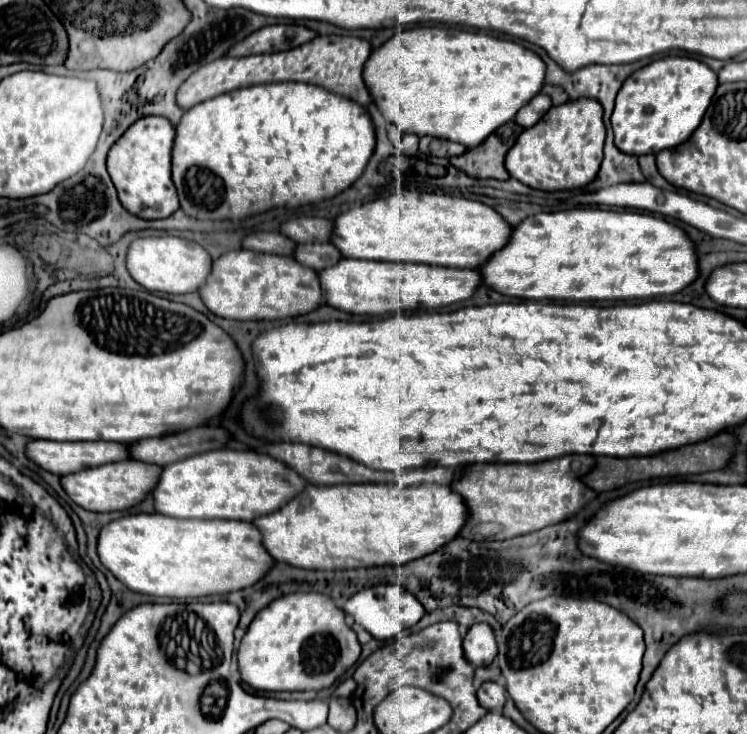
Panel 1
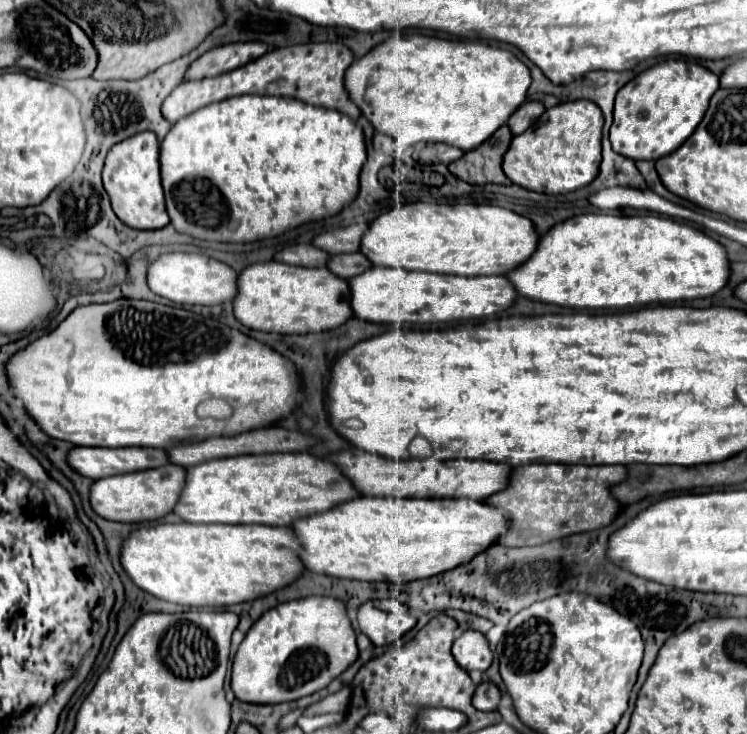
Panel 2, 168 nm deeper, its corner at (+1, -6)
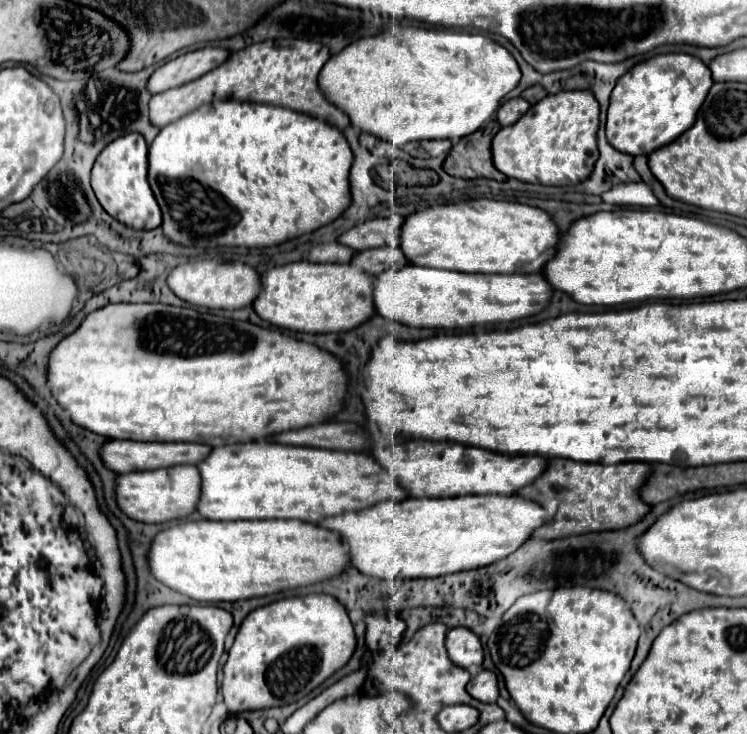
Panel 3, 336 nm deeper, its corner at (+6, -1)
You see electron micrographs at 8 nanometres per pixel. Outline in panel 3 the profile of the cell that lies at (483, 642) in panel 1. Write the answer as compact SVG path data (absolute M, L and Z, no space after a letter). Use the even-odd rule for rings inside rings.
M453 628L447 632L447 652L453 664L461 668L483 664L483 646L475 632L469 628Z

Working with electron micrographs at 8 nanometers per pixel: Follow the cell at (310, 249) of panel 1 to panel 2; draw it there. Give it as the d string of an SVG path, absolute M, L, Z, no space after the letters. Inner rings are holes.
M342 253L334 255L326 263L328 271L332 271L340 279L350 279L354 273L362 273L362 269L370 269L370 261L362 253Z

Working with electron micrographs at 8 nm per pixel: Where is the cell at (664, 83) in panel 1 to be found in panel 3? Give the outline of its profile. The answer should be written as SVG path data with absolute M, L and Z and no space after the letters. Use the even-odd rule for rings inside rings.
M659 54L635 64L613 88L607 112L607 140L613 148L631 156L649 156L653 150L671 144L681 132L693 126L713 78L709 68L689 54Z

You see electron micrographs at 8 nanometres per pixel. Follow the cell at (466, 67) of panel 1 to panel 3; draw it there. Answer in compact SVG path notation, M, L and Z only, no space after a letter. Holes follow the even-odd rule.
M393 26L385 32L381 32L379 36L371 36L371 38L359 38L353 44L345 46L341 52L333 54L331 60L325 64L321 76L319 76L319 88L321 92L325 92L325 100L331 100L333 106L341 108L341 112L345 112L351 120L353 126L357 126L361 132L373 134L377 138L389 140L395 146L403 146L411 140L439 140L439 138L447 138L451 142L461 140L463 136L473 134L477 128L481 128L483 124L487 124L489 120L493 120L495 110L499 108L501 98L511 92L521 80L521 72L519 66L515 62L515 58L495 40L481 36L481 34L469 34L469 32L455 32L455 30L429 30L429 28L417 28L417 26Z

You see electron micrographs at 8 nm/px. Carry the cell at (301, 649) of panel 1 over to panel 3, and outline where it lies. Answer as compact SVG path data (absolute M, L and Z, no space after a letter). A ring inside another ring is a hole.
M325 594L285 598L253 610L235 636L223 666L223 698L229 714L293 704L305 698L335 670L343 668L355 650L355 632L347 610Z

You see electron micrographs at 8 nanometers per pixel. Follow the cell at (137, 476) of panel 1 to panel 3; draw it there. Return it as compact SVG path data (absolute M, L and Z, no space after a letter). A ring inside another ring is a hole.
M171 466L159 470L131 472L117 478L117 502L123 512L139 522L161 524L177 518L187 518L197 510L201 498L201 474L197 466Z

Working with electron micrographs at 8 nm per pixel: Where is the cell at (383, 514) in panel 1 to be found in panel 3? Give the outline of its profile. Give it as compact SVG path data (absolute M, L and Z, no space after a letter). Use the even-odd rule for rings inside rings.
M519 494L513 496L461 496L461 498L407 498L403 502L381 502L355 514L341 514L321 522L323 528L335 530L349 546L351 568L383 580L395 578L437 578L463 570L485 568L495 564L517 548L521 548L531 534L543 526L547 510L537 502Z

